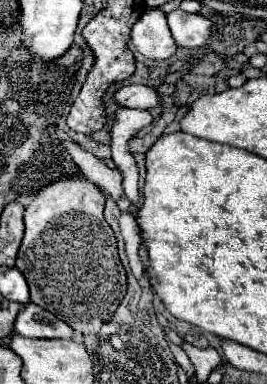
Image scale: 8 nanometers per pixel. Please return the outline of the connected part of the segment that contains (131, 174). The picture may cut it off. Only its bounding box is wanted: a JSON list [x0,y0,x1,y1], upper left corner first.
[110,109,152,205]

